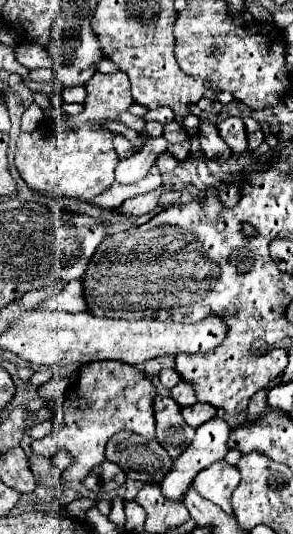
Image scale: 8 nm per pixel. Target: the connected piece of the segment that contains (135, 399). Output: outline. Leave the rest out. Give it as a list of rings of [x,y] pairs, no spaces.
[[[117,361],[89,362],[87,368],[81,368],[79,380],[73,388],[67,390],[67,394],[57,402],[63,412],[61,422],[49,436],[35,440],[31,448],[45,458],[53,458],[57,448],[67,448],[73,456],[73,464],[63,472],[63,478],[69,482],[79,482],[93,466],[105,460],[105,444],[115,432],[131,430],[145,438],[155,436],[155,396],[155,386],[145,372]]]

